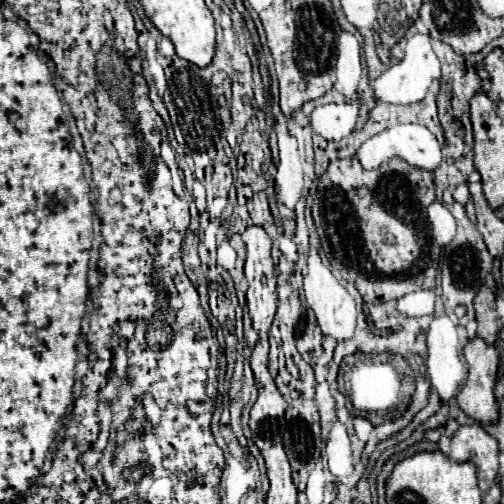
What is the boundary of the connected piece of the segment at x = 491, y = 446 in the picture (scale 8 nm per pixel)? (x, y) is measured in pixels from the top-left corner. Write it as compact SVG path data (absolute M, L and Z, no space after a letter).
M462 426L454 438L448 454L454 462L474 462L478 488L488 492L496 484L498 476L498 442L484 432L482 426Z

